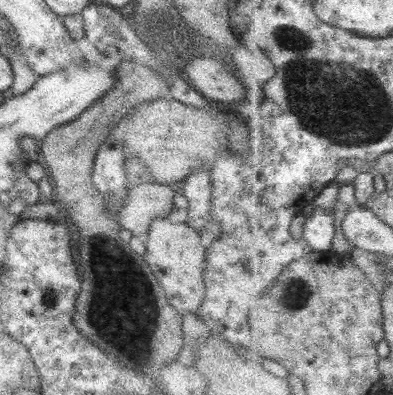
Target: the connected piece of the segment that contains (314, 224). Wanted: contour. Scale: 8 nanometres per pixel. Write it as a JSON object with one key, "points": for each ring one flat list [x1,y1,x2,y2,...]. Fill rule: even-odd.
{"points":[[315,207,312,215,305,221,302,241,312,249,313,254,328,253,336,237,336,219,333,211,326,212]]}

